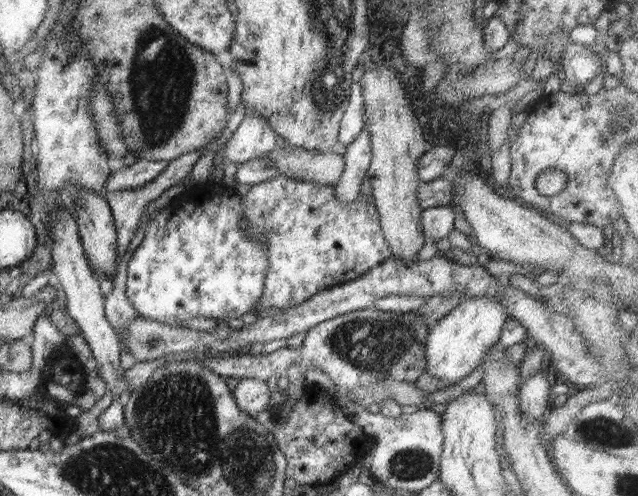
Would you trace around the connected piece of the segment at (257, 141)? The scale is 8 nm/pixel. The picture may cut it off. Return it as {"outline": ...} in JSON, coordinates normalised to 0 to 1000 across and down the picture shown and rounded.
{"outline":[[[389,230],[389,236],[373,252],[371,264],[361,276],[353,296],[348,296],[334,321],[326,367],[335,367],[332,347],[351,341],[351,329],[365,329],[370,335],[386,325],[409,319],[436,298],[448,298],[451,284],[436,276],[423,250],[414,244],[414,236],[404,230]]]}

